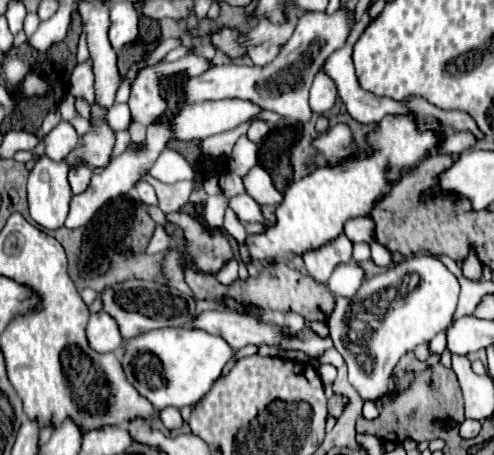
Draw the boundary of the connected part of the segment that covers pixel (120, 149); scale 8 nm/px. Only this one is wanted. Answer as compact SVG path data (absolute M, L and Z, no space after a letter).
M118 131L116 132L116 147L114 147L114 157L116 155L120 155L120 153L124 153L126 149L128 149L128 145L130 145L131 137L128 131Z

